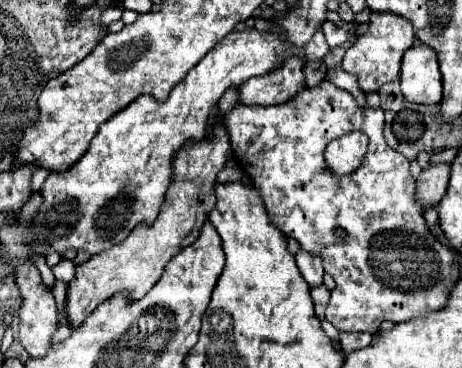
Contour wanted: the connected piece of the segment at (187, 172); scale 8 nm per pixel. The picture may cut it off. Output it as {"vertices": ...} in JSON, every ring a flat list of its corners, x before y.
{"vertices":[[220,119,214,127,212,139,202,139,196,143,188,143,172,163,172,183,166,191,166,199,162,203,162,211,156,217,152,227,140,225,136,227,124,243,114,245,112,249,94,255,90,261,76,267,74,279,68,283,66,291,66,321,72,329,78,329,82,321,106,299,114,293,124,293,130,301,142,299,152,285,160,279,164,265,184,247,194,243,200,235,200,229,206,221,208,211,214,207,214,185,216,173,224,167,230,149,228,135,220,125]]}

